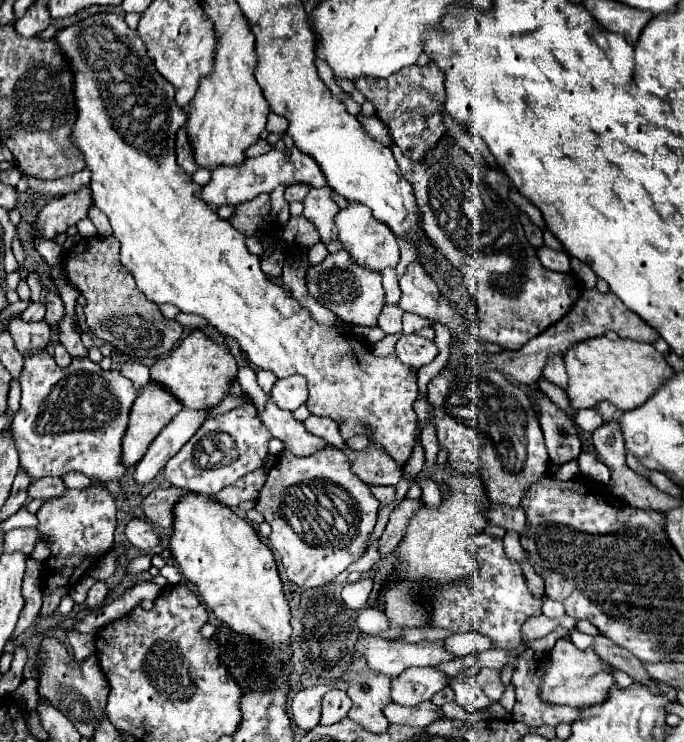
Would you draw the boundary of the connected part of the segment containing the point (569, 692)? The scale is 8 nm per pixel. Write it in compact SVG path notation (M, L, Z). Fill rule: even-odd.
M560 638L552 648L550 656L552 656L552 668L548 668L548 676L544 676L544 684L540 690L544 700L548 700L550 704L568 704L574 708L584 708L600 704L608 698L606 676L610 678L614 668L604 660L600 660L596 650L592 648L578 650L568 638Z

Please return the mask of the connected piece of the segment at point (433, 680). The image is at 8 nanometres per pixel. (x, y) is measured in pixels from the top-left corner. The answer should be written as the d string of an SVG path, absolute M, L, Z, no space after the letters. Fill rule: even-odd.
M412 668L412 672L404 672L404 676L398 676L392 680L392 702L398 704L420 704L430 700L436 692L440 692L444 686L448 686L448 678L438 668Z

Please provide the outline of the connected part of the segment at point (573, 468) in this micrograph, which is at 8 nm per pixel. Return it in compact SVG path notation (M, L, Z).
M572 460L572 462L568 462L568 464L562 464L560 468L558 468L558 472L554 474L554 478L556 480L570 480L570 478L574 478L578 474L578 460Z

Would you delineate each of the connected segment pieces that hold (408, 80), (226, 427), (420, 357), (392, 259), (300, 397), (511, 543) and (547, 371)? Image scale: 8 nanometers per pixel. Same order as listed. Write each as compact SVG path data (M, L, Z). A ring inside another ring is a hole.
M436 62L426 66L408 66L400 72L392 74L384 80L372 80L368 76L360 76L354 80L354 86L376 106L376 116L388 126L392 142L402 148L402 152L410 160L422 160L428 150L436 146L436 142L446 134L444 120L440 116L440 108L444 106L444 72Z
M242 406L220 416L210 416L206 424L200 426L200 430L184 444L184 448L168 460L164 466L164 480L168 480L172 486L212 496L248 472L260 468L268 454L268 440L270 432L264 428L264 424L260 424L256 408Z
M404 334L396 344L396 354L404 364L418 370L434 360L434 356L438 354L438 348L434 346L432 340L426 340L416 334Z
M350 202L348 208L336 214L336 226L338 226L338 236L344 244L344 250L358 266L368 268L372 272L382 272L384 268L394 268L400 262L400 248L398 248L396 236L386 224L380 224L378 220L374 220L372 212L364 204Z
M290 376L278 380L270 392L270 398L278 404L278 408L294 412L308 400L308 388L304 376Z
M508 532L506 536L504 536L504 550L506 550L506 554L510 556L510 560L514 560L514 562L518 562L518 564L522 564L526 558L524 558L524 550L522 550L522 546L520 546L520 542L518 542L518 536L514 534L514 532Z
M556 356L556 358L552 358L552 360L548 362L548 366L544 368L544 378L546 378L548 382L560 386L560 388L566 388L566 384L568 384L568 374L566 374L566 370L564 370L562 358Z

